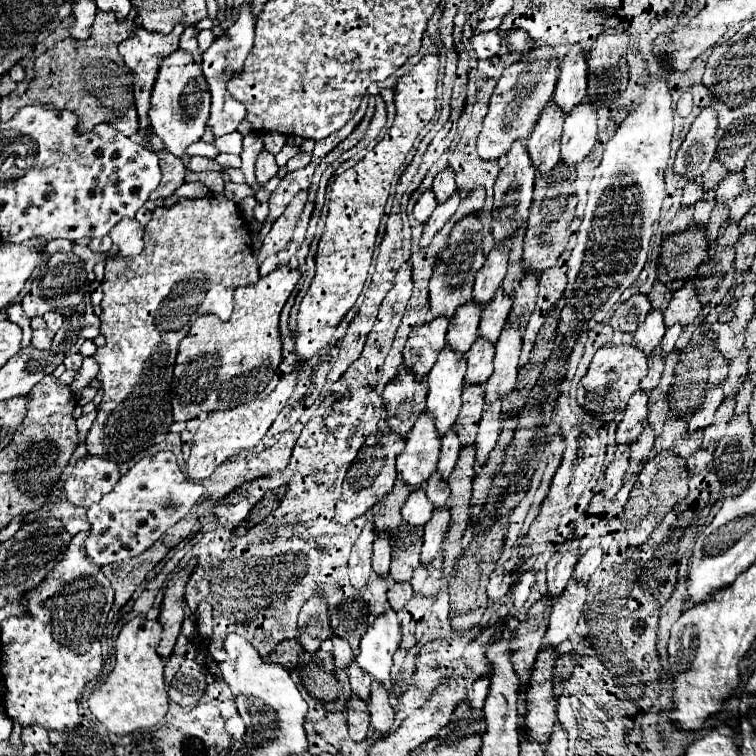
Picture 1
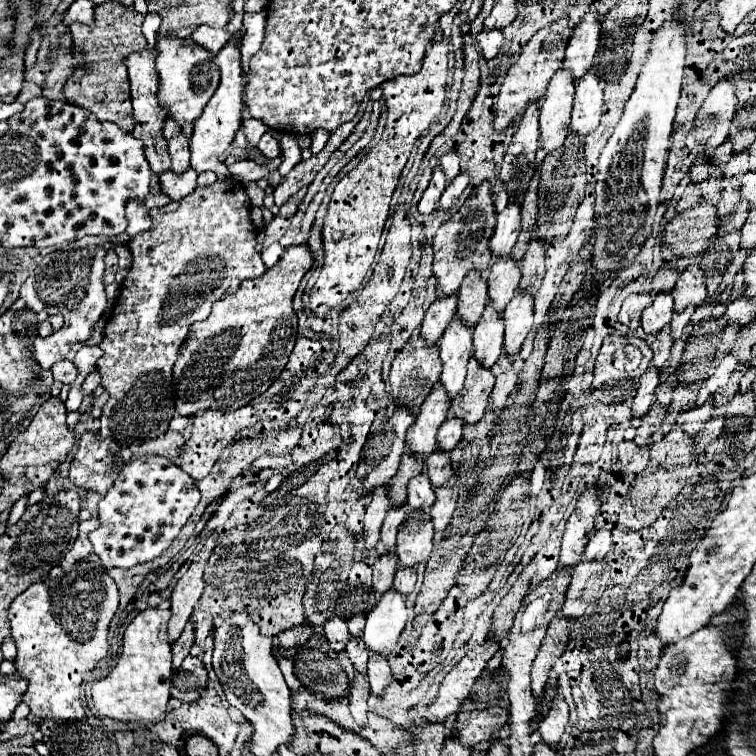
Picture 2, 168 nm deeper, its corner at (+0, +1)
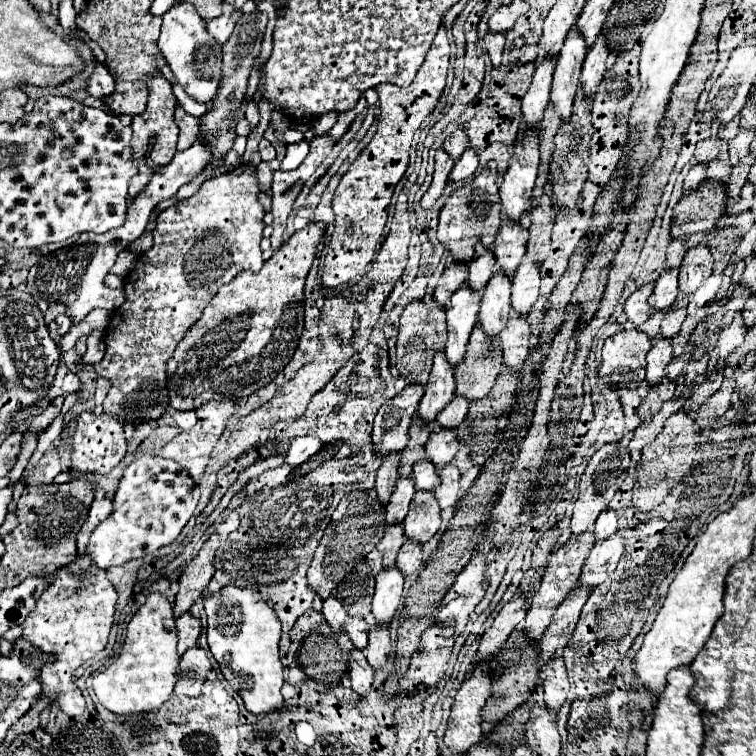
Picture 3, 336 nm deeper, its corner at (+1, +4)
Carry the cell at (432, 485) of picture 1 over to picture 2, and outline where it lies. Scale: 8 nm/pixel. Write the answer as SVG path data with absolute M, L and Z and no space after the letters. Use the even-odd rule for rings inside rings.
M433 453L429 459L427 459L427 475L431 479L431 485L433 487L445 487L449 477L453 475L451 471L451 459L449 457L443 457L443 453Z

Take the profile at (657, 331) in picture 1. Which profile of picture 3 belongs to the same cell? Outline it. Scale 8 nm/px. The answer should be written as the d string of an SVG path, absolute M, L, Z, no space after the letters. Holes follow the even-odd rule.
M668 268L660 274L654 286L654 306L664 310L672 306L672 302L678 296L678 268Z

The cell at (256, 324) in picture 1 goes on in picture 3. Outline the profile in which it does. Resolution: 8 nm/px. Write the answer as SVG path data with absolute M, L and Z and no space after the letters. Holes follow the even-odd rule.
M310 222L306 228L294 232L260 272L242 272L234 282L220 286L218 294L206 306L200 320L188 328L182 342L168 360L168 394L170 406L176 410L194 410L210 400L238 400L250 396L258 388L270 384L290 362L304 330L304 282L316 258L316 246L326 232L324 222Z

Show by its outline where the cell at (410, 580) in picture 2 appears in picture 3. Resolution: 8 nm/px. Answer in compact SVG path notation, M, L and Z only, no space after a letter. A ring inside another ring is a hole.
M406 540L398 552L396 566L402 570L404 576L412 576L422 562L422 544L414 540Z

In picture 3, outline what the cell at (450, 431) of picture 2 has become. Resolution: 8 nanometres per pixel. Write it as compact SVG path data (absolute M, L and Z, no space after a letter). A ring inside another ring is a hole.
M456 396L456 398L454 398L454 400L452 400L452 402L438 414L438 418L436 418L438 426L442 426L442 428L450 428L450 430L458 428L458 426L464 422L466 414L468 414L468 404L470 404L468 398L464 398L464 396Z

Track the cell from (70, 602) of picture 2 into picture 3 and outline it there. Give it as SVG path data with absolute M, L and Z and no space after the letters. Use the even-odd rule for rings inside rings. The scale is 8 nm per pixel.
M96 498L90 506L90 514L86 522L82 524L82 530L78 532L78 556L70 566L70 572L66 568L60 570L60 576L56 582L40 596L36 610L30 612L30 618L22 624L22 638L38 646L42 652L56 656L56 662L44 664L40 682L42 682L42 698L50 698L52 702L58 702L62 712L68 716L78 716L84 712L84 696L74 684L74 670L98 654L100 650L106 648L108 644L108 634L112 628L112 618L114 618L114 606L116 606L116 590L108 582L106 574L100 568L94 568L90 558L84 554L82 548L86 548L88 538L92 536L94 528L106 520L112 514L112 498Z

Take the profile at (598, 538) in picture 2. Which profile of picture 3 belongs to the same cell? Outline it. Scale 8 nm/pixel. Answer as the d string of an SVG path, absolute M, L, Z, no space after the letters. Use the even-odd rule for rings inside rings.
M604 510L596 520L596 540L608 538L614 532L618 532L618 516L614 510Z

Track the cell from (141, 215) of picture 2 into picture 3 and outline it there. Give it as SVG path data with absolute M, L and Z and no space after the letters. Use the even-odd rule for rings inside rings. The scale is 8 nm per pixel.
M140 164L138 166L138 174L130 180L130 198L134 198L148 182L150 182L150 176L152 176L152 168L148 168L146 164Z

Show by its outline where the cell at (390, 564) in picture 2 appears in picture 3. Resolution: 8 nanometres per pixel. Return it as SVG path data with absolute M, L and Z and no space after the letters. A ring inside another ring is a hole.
M394 524L386 530L384 538L376 546L384 556L384 566L390 566L390 564L396 562L396 554L400 550L400 546L404 544L404 540L406 540L406 536L404 536L404 530L402 530L402 524Z

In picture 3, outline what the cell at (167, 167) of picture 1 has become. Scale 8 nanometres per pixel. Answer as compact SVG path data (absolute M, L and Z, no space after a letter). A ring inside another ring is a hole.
M182 106L176 108L174 118L176 118L176 124L178 124L178 128L180 128L178 150L182 152L182 150L190 148L190 146L196 142L196 138L198 138L198 134L200 134L200 120L194 118L194 116L190 116L190 114L186 114Z

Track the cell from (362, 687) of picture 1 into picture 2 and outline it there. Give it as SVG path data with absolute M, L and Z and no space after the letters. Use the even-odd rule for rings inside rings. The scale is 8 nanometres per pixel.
M351 637L349 643L347 643L347 647L345 647L345 651L347 651L349 659L351 659L353 665L355 665L355 671L359 671L361 675L365 675L365 673L367 673L369 653L367 653L367 649L363 649L361 637Z

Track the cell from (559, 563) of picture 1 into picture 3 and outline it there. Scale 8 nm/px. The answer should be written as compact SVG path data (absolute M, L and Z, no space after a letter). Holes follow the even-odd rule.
M606 444L590 458L590 462L588 462L588 466L584 470L584 476L580 480L580 496L576 500L576 508L574 508L572 522L570 522L572 534L594 528L594 522L596 522L598 514L608 506L608 502L612 500L612 496L616 494L620 484L626 480L630 462L632 462L630 450L624 448L624 446L618 446L618 444Z

